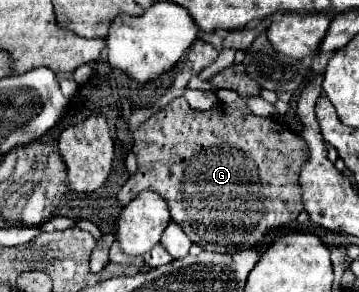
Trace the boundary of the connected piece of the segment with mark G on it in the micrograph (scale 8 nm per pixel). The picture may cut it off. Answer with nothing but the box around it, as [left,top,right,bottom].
[119,97,309,253]

